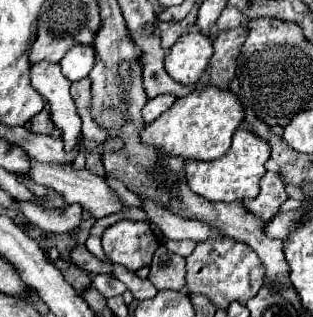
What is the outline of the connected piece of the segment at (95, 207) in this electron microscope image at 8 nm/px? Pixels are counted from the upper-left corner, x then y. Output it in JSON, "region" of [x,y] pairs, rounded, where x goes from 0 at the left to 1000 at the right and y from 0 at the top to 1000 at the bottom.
{"region":[[[93,502],[93,539],[86,539],[80,565],[105,571],[118,584],[137,584],[150,596],[169,596],[176,609],[188,609],[201,621],[208,647],[252,640],[304,691],[323,691],[323,685],[406,659],[406,647],[387,634],[387,621],[348,590],[335,558],[291,546],[284,533],[240,533],[227,514],[131,514],[118,502]]]}

